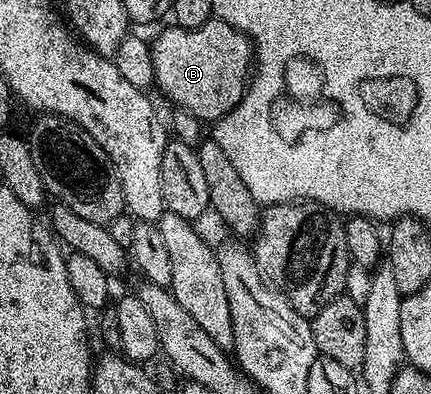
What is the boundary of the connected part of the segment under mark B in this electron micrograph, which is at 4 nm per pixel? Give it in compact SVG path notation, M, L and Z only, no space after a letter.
M213 19L202 23L202 27L197 29L184 29L182 26L175 23L169 24L169 29L164 29L155 38L151 38L150 44L152 47L152 59L154 61L154 85L158 90L161 89L170 100L173 101L172 105L177 109L185 109L190 115L196 116L201 123L215 123L220 120L220 118L225 117L235 105L239 103L241 99L244 98L244 94L248 88L248 82L250 80L250 74L254 69L254 46L248 37L242 31L238 31L234 27L230 27L230 23L219 19Z

